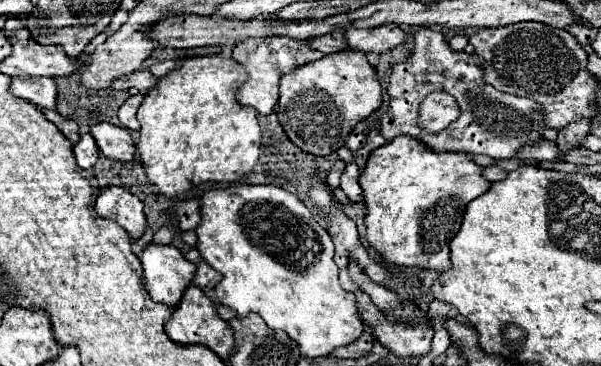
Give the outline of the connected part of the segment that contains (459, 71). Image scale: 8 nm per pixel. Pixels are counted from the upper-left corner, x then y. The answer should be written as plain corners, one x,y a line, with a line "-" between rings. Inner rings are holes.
420,28
420,32
414,35
414,50
410,58
392,66
392,74
388,80
390,108
380,118
380,134
386,138
386,142
394,140
396,136
412,136
434,152
486,154
494,160
512,158
522,144
540,140
546,124
536,112
538,106
534,106
530,98
498,92
496,88
482,82
482,74
484,68
478,54
466,54
464,50
456,52
448,46
440,32
432,28
-
436,90
448,92
456,98
460,106
460,116
444,132
430,136
416,126
416,116
424,96

